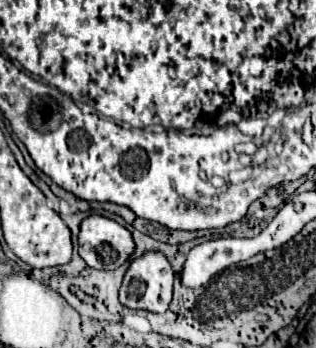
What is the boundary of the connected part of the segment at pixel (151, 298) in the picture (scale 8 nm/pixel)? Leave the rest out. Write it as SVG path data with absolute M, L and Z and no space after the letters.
M145 252L133 260L121 290L119 302L131 310L163 314L171 304L173 270L161 252Z

